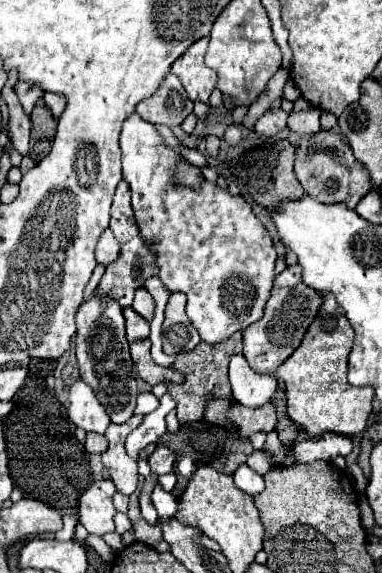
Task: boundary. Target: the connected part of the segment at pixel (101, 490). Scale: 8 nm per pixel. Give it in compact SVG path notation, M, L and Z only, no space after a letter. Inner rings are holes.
M97 480L79 498L79 522L87 528L89 534L103 536L115 530L113 524L115 506L111 500L113 494L115 494L115 484L111 480Z

